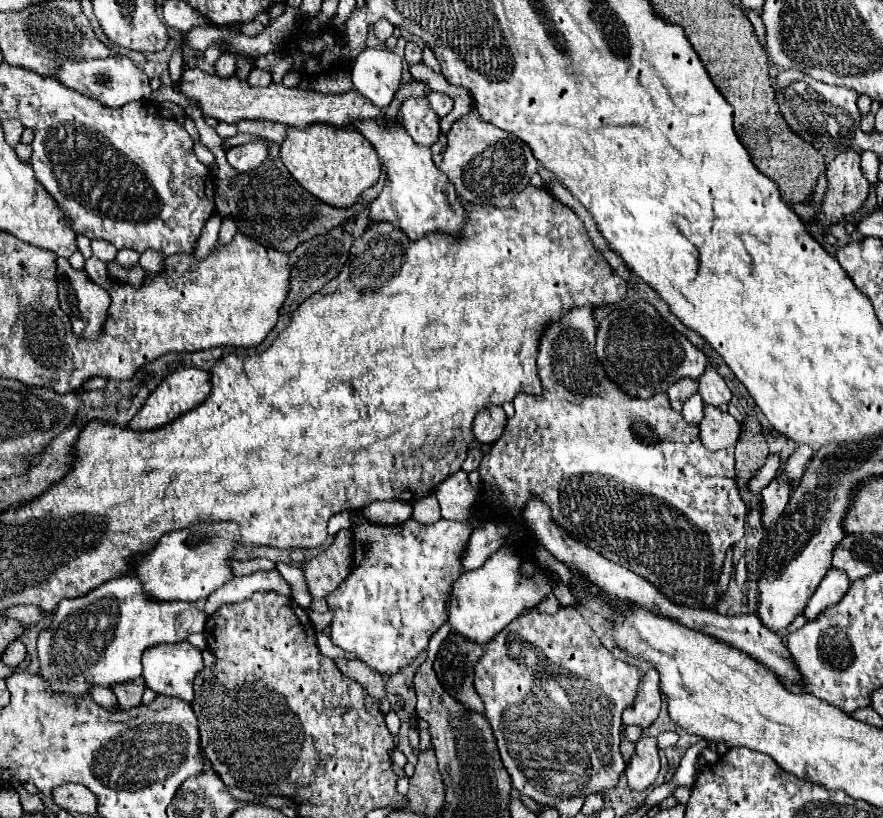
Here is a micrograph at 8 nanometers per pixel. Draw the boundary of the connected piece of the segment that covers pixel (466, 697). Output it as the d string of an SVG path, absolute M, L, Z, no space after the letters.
M450 632L450 636L442 642L434 662L434 670L444 688L476 712L484 712L484 704L472 684L474 664L480 660L480 656L482 646L466 640L458 632Z

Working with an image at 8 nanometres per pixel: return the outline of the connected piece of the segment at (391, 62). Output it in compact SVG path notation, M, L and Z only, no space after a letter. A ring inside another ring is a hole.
M366 48L352 64L352 82L356 92L378 108L386 108L400 88L402 60L388 48Z

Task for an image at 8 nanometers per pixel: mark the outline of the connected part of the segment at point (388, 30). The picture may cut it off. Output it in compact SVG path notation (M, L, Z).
M376 20L374 22L374 34L380 42L384 42L386 38L390 38L394 32L394 26L388 22L388 20Z

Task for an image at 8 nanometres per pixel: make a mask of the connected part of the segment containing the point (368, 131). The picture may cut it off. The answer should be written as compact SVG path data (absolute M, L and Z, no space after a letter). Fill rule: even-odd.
M378 116L372 120L354 120L354 128L374 146L382 168L386 168L388 186L370 202L372 220L390 220L406 230L410 238L424 236L428 232L460 232L464 224L464 208L458 202L458 194L450 180L432 162L430 148L416 144L406 132L402 118L386 120Z

